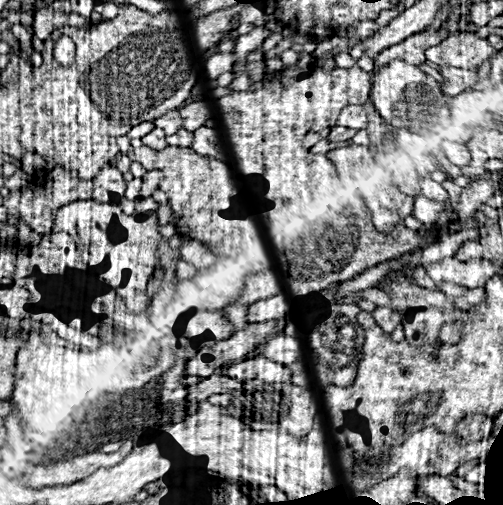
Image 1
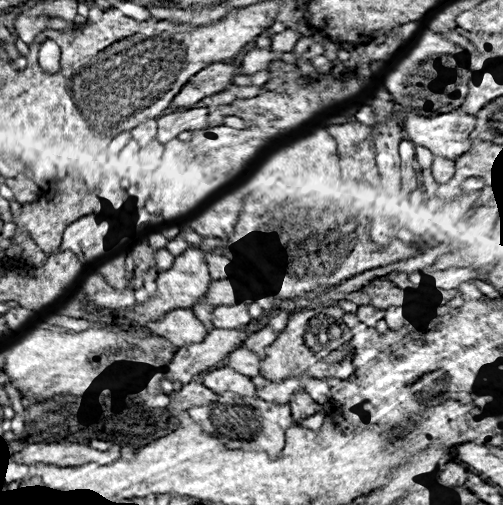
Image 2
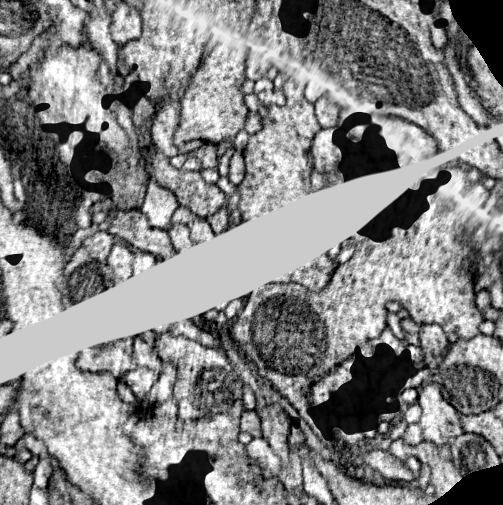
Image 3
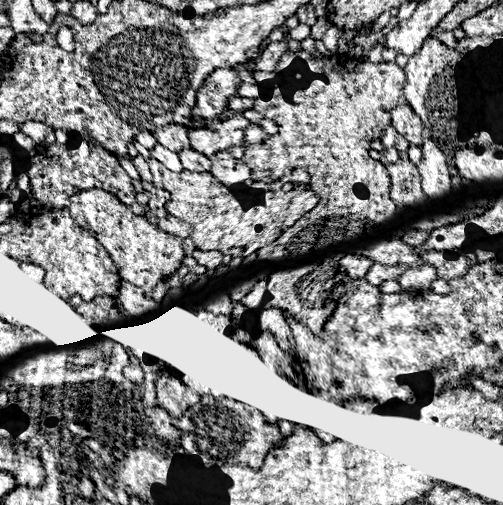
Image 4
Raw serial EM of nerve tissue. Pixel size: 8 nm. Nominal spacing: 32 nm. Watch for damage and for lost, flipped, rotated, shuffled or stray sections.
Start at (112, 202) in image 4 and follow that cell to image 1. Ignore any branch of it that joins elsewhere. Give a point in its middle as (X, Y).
(126, 252)

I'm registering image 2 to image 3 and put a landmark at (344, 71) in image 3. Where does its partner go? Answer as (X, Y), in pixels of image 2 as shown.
(136, 103)

